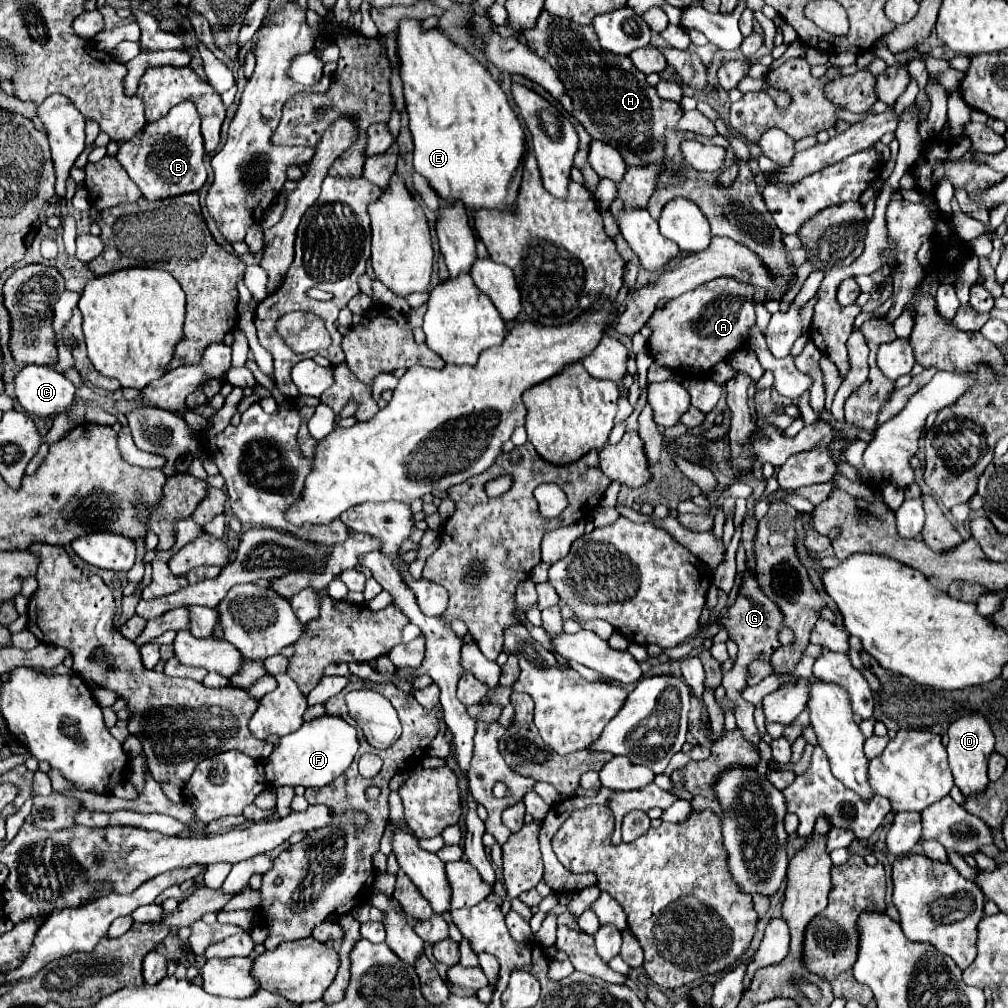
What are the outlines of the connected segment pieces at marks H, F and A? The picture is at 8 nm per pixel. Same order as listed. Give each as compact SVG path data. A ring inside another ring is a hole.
M541 11L535 27L525 29L523 35L527 39L527 45L545 61L549 61L551 67L559 73L567 89L567 95L573 101L573 117L587 129L587 133L593 139L601 139L609 145L615 145L615 149L621 151L629 167L635 165L659 167L655 193L651 195L647 205L651 217L659 219L663 205L673 197L691 199L701 207L703 215L709 219L711 233L715 237L725 235L733 241L747 245L777 275L777 283L771 291L767 291L767 297L769 299L783 297L783 293L791 287L791 275L785 249L781 243L781 231L775 227L755 187L749 163L735 155L729 139L723 135L717 135L715 139L705 139L705 143L723 145L727 149L727 161L721 167L721 171L729 169L731 165L739 165L735 181L731 185L721 185L717 181L719 173L699 173L685 163L679 151L679 143L683 139L703 141L703 137L677 131L679 117L683 117L681 105L677 101L661 99L655 87L651 87L645 81L645 75L635 69L635 65L627 55L615 55L603 51L599 47L599 41L591 25L577 25L571 19L563 19L557 15L549 15L547 11Z
M323 715L323 717L311 719L311 721L303 723L291 735L281 737L279 747L269 755L269 759L265 763L267 779L277 787L279 785L323 787L347 771L347 767L355 759L357 749L359 749L357 729L353 725L349 725L347 721L343 721L341 717Z
M713 279L689 293L683 293L683 295L671 299L665 307L659 307L645 323L651 329L649 351L655 359L655 363L669 367L673 371L687 369L687 375L695 375L695 377L701 377L701 373L711 371L719 361L727 359L733 351L737 351L739 347L743 347L747 343L749 327L755 323L753 293L755 293L755 289L751 289L749 283L739 283L737 279Z

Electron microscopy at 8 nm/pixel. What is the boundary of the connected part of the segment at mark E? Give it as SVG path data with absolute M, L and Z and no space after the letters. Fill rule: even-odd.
M401 19L399 23L399 29L397 29L397 57L399 57L399 77L403 81L403 97L405 97L405 109L407 109L407 115L409 115L409 129L413 133L413 141L415 141L415 159L413 159L413 167L417 173L421 173L425 179L429 179L431 187L439 193L441 199L441 207L437 211L437 223L435 223L435 233L437 233L437 239L439 239L439 247L441 247L441 253L445 255L445 263L449 267L449 273L451 277L459 275L459 273L469 273L471 269L471 263L477 259L475 255L475 237L473 237L473 231L469 227L469 217L467 217L467 209L505 209L507 205L513 205L515 203L515 197L517 197L517 187L521 183L521 167L523 167L523 153L525 153L525 133L521 129L521 123L517 119L517 115L513 113L509 101L507 101L507 95L501 91L501 87L495 83L495 79L491 77L491 73L471 55L467 53L461 45L457 45L455 41L451 41L451 37L441 31L441 29L423 29L421 27L421 19Z

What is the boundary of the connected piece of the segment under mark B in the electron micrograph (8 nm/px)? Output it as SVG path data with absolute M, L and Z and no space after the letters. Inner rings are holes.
M183 101L175 105L163 119L147 123L127 145L119 147L117 159L137 183L141 193L155 201L163 197L173 197L181 193L195 193L207 181L207 171L203 167L203 137L201 137L201 117L193 103Z

